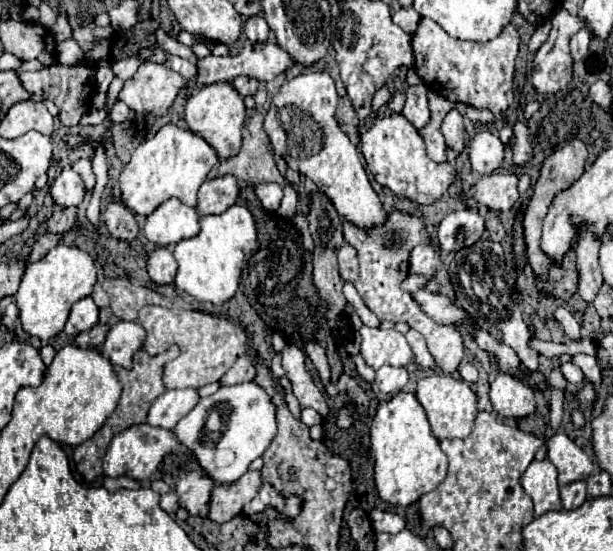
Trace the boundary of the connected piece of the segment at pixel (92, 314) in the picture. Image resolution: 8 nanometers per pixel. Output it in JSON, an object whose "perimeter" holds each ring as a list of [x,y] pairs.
{"perimeter":[[[86,296],[86,298],[80,298],[78,302],[74,302],[64,332],[68,336],[76,336],[84,330],[90,330],[96,324],[98,324],[98,306],[94,304],[92,296]]]}

